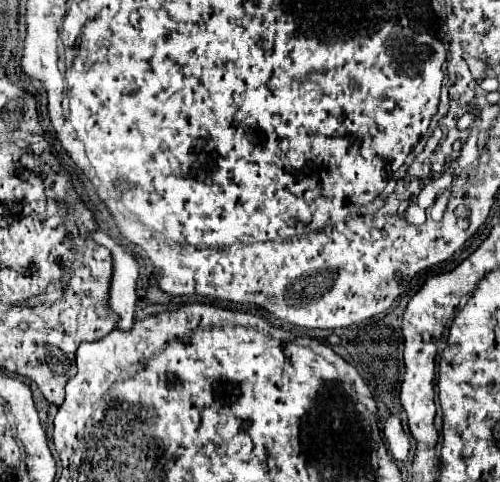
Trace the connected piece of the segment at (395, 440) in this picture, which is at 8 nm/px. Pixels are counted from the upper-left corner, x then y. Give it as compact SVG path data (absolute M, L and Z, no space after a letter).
M390 414L386 418L386 422L384 422L384 436L386 436L386 442L390 442L392 458L398 460L398 462L404 462L408 458L408 454L410 454L410 438L404 432L398 416Z

